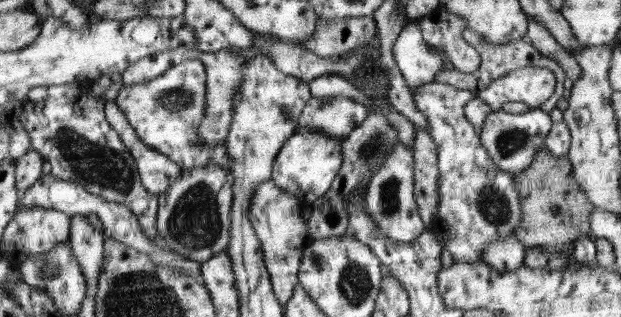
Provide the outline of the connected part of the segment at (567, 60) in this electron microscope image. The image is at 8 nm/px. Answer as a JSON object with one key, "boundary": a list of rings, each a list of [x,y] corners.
{"boundary":[[[529,19],[528,31],[526,31],[523,39],[530,41],[530,45],[534,45],[534,49],[538,49],[538,53],[554,59],[573,81],[582,74],[582,69],[576,63],[576,59],[568,54],[562,45],[556,43],[555,37],[550,35],[550,29],[546,29],[546,27],[542,27],[542,25]]]}

